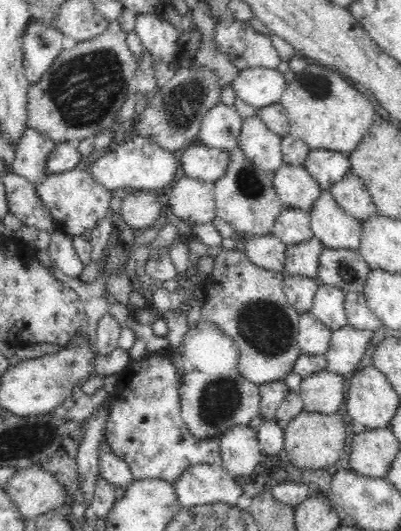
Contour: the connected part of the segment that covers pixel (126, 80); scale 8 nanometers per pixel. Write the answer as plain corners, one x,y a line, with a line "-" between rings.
116,20
108,23
106,32
96,38
62,50
48,72
30,85
27,107
29,128
56,144
80,142
102,132
116,132
128,84
136,77
137,70
137,61
126,45
126,35

